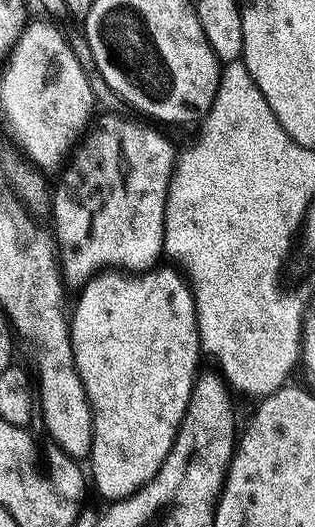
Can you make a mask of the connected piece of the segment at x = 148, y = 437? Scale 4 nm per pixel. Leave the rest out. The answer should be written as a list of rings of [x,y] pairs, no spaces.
[[[175,268],[159,269],[135,275],[101,272],[83,286],[80,302],[70,313],[72,354],[92,405],[92,481],[108,503],[136,493],[162,467],[190,403],[190,391],[198,372],[196,364],[202,358],[200,330],[196,328],[196,298],[189,282]]]

